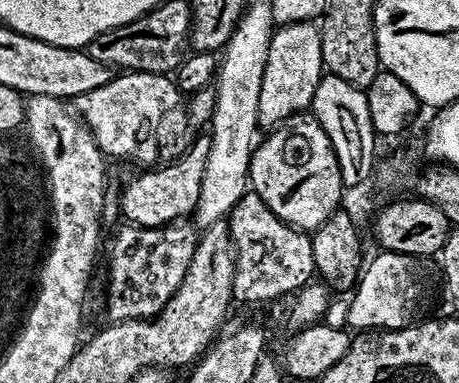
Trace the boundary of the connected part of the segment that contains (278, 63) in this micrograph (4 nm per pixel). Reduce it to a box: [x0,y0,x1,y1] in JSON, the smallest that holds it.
[259,22,325,129]

